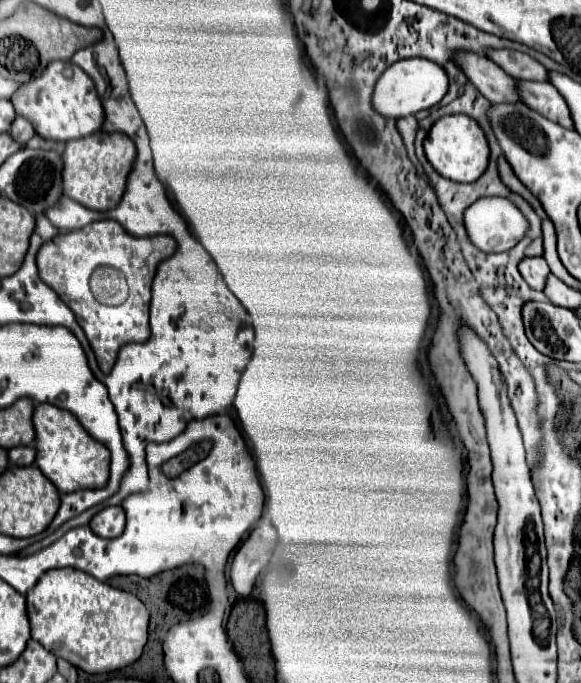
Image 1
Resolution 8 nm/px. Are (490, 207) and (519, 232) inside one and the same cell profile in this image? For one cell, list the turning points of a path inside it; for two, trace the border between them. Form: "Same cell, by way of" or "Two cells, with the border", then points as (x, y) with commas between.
Same cell, by way of (501, 207)

